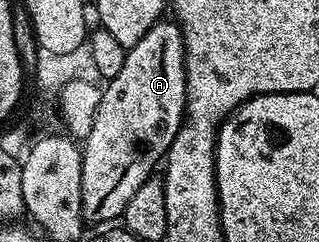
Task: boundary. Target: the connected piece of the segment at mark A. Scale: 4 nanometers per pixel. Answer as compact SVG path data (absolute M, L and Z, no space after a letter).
M158 21L151 29L147 29L147 33L143 33L143 37L139 37L139 41L133 47L126 50L123 69L119 69L119 73L115 73L115 77L104 84L98 111L95 113L94 124L91 126L91 133L83 140L83 146L81 147L81 160L83 161L81 217L86 224L109 223L112 219L120 220L124 216L127 201L131 201L131 197L138 191L139 185L143 185L143 181L147 181L156 172L153 170L156 169L157 162L159 167L159 164L164 160L165 154L169 151L171 141L175 141L175 137L185 121L185 94L187 93L187 85L185 84L185 42L181 36L181 29L176 22L165 22Z

